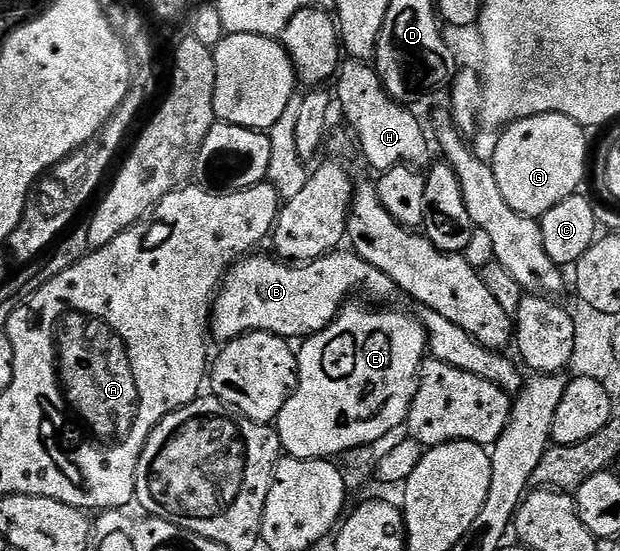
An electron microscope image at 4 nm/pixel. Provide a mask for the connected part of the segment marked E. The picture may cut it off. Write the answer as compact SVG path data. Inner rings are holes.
M347 304L342 307L342 311L337 314L333 322L329 322L319 334L310 335L309 338L301 343L301 346L297 351L298 386L294 389L294 395L290 397L288 404L284 404L284 408L278 413L276 419L278 439L282 442L283 451L289 457L330 460L335 456L341 456L345 450L351 450L360 444L372 444L372 440L380 440L380 436L385 436L387 432L392 432L392 428L405 426L410 405L418 391L418 373L422 371L422 364L428 357L426 329L422 327L421 321L415 315L413 318L412 315L405 314L402 310L365 310L362 306Z

